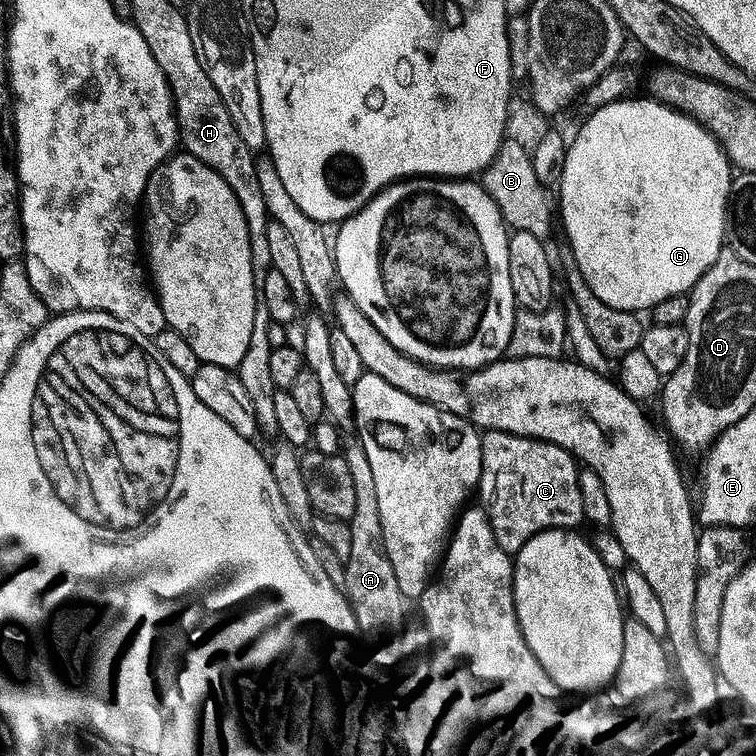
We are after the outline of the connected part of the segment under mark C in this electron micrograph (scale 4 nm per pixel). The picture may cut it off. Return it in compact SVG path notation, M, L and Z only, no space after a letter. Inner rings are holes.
M484 432L482 436L482 478L478 489L478 500L484 513L488 515L490 526L494 530L494 538L502 550L515 554L543 532L557 530L576 530L579 524L585 523L582 506L582 490L580 489L581 465L576 457L566 450L541 440L531 440L525 436L515 436L505 432Z

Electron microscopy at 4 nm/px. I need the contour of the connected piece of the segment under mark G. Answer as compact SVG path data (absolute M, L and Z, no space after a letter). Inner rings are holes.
M627 98L617 104L606 105L604 108L595 109L595 111L591 113L592 117L581 126L580 133L576 136L576 141L574 139L571 141L568 149L568 157L566 158L565 170L558 185L558 192L560 192L560 206L558 202L558 212L561 217L564 215L564 228L568 231L567 243L570 245L572 254L580 267L582 278L589 284L590 290L592 290L597 298L601 299L606 306L613 307L614 310L643 314L642 312L645 311L645 313L647 313L649 310L658 306L659 303L665 302L668 298L689 295L692 289L695 288L696 283L710 270L710 266L714 266L714 262L720 257L721 252L725 251L726 229L728 226L728 202L732 199L734 169L731 162L728 161L728 156L724 152L724 147L722 147L699 122L691 120L689 116L685 116L683 112L676 111L675 108L670 108L668 105L660 103L659 100L653 100L651 98L645 98L645 100L636 99L637 98Z

